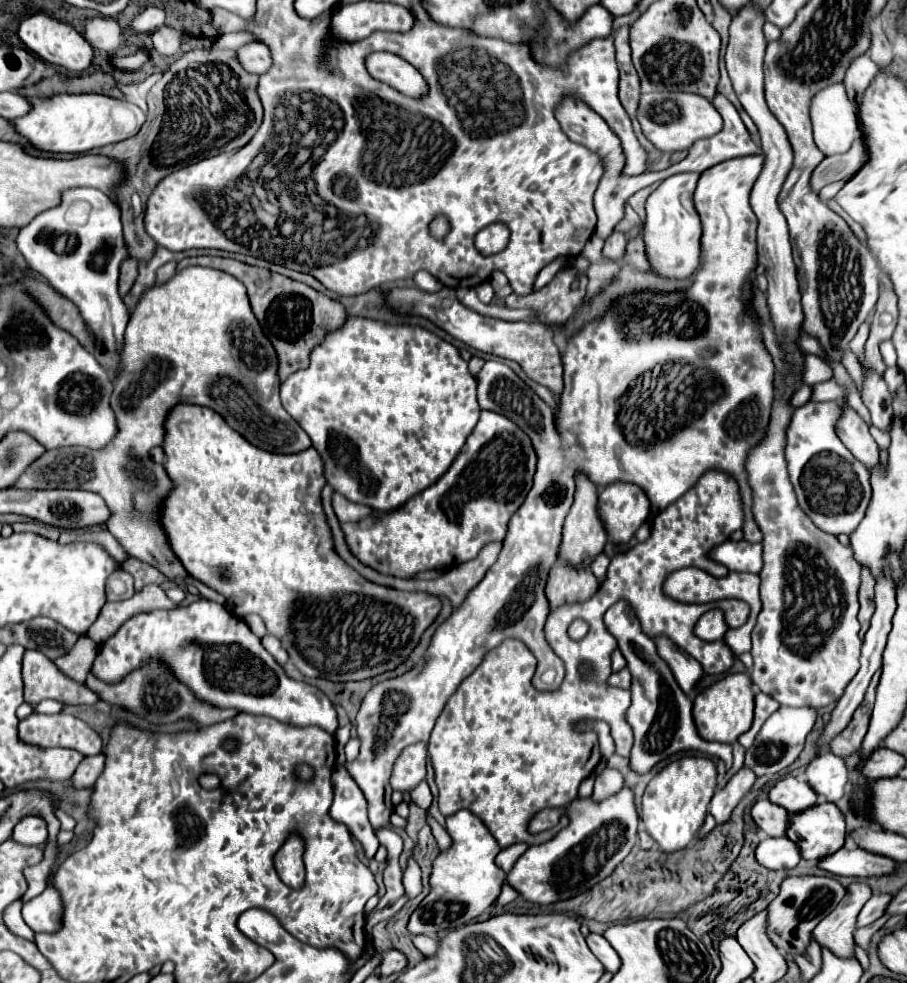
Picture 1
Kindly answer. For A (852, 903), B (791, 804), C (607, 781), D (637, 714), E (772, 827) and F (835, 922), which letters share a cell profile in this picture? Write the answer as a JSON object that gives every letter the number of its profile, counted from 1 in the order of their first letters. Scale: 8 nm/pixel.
{"A":1,"B":2,"C":3,"D":4,"E":5,"F":1}

